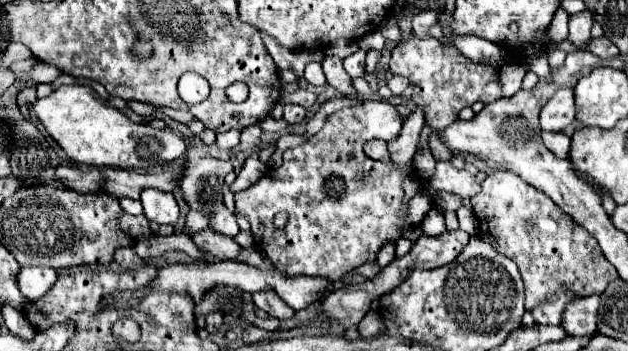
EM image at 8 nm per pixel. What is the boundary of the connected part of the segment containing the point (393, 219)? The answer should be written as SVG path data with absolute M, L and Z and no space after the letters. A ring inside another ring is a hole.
M367 99L357 107L345 107L333 113L323 129L313 135L305 145L283 151L283 165L277 169L269 169L255 185L245 191L235 193L235 213L241 213L251 223L251 233L255 237L255 247L267 255L267 259L285 275L321 275L331 281L341 279L347 271L357 269L363 263L375 261L381 245L385 241L397 241L405 227L417 227L427 211L433 207L431 193L449 191L459 197L471 199L481 191L475 175L469 171L459 171L451 165L451 161L437 161L435 175L427 181L421 181L421 191L409 201L407 215L401 217L403 207L403 179L405 175L393 163L373 161L363 153L363 143L369 139L393 141L401 131L403 119L397 113L397 107L389 101ZM279 211L289 213L289 221L283 229L273 225L273 217Z

